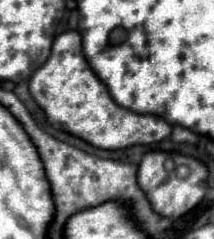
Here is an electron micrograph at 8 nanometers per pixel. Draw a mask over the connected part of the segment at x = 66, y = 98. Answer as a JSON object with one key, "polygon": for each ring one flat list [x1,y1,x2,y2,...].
{"polygon":[[65,31,55,37,51,57,29,79,29,93,45,111,47,121,53,127,71,133,99,149,149,145,171,135,171,125,165,119,157,115,133,113,111,99,107,87,99,81,83,57,81,35,77,31]]}

